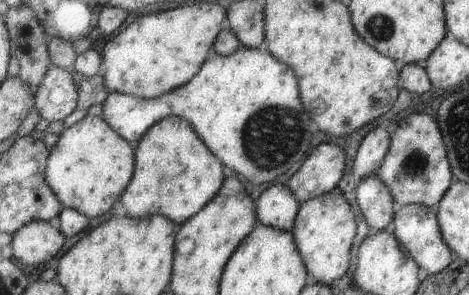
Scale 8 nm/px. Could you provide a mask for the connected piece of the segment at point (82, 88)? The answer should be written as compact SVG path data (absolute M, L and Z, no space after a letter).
M69 70L69 73L74 81L78 98L75 109L62 119L65 128L83 119L83 116L87 115L87 109L93 103L101 103L109 92L104 87L101 75L84 76L75 70Z

